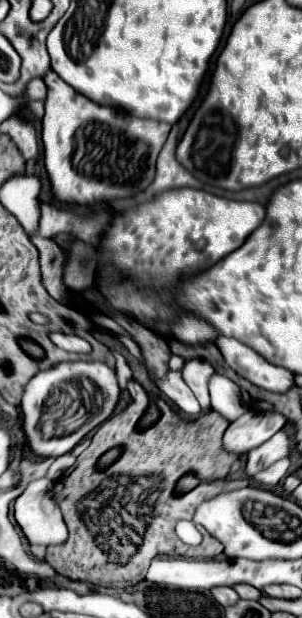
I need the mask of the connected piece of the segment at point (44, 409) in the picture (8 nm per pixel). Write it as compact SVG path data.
M59 362L55 368L37 372L23 388L23 432L35 456L61 456L73 450L95 426L105 422L119 400L115 370L103 362Z

